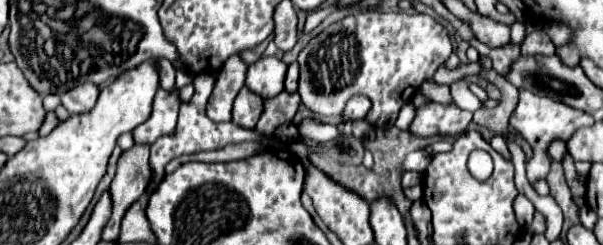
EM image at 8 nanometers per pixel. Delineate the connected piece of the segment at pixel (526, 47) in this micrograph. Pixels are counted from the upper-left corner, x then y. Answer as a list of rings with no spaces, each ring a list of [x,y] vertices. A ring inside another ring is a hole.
[[[535,30],[523,40],[521,54],[525,54],[525,56],[535,56],[535,54],[549,56],[549,54],[555,54],[555,46],[543,30]]]

